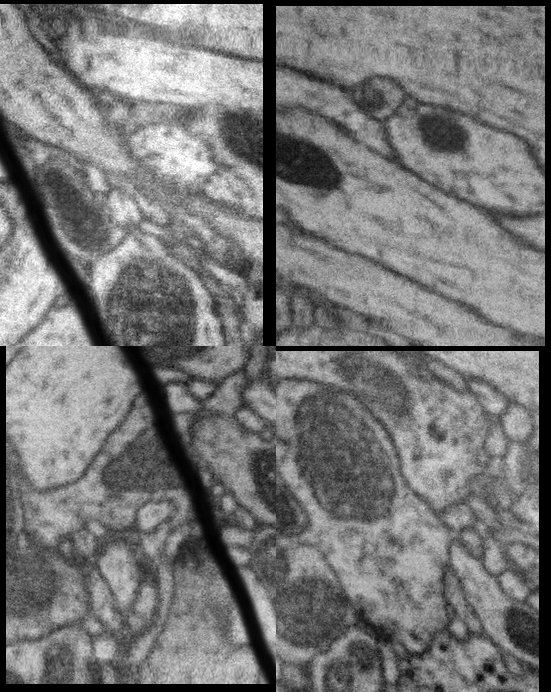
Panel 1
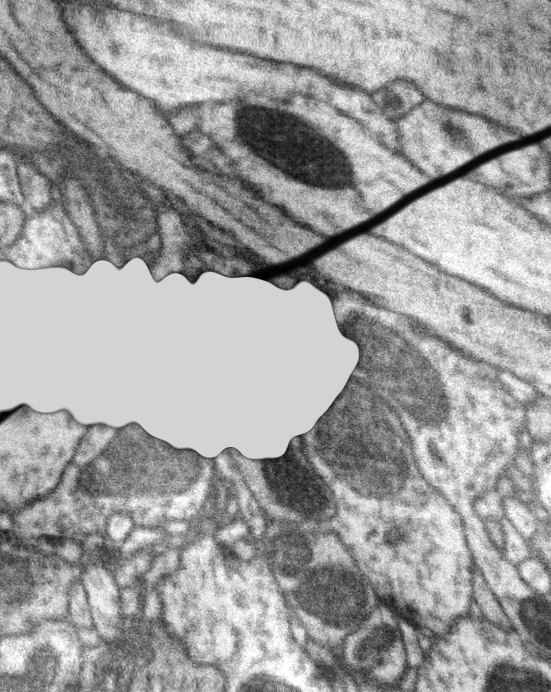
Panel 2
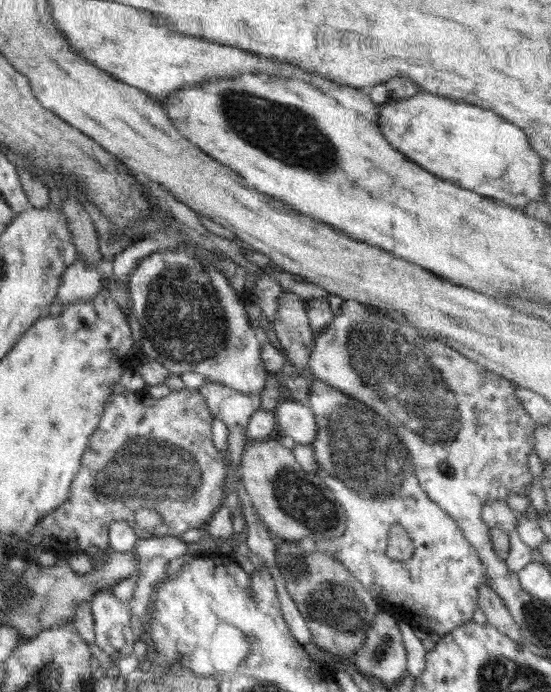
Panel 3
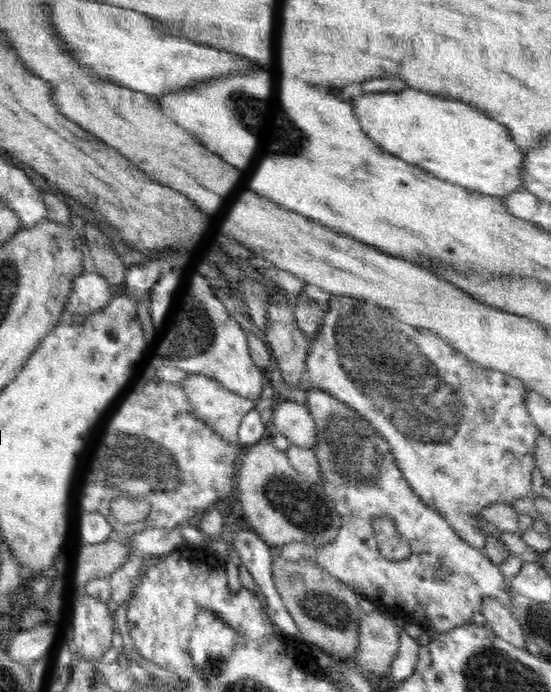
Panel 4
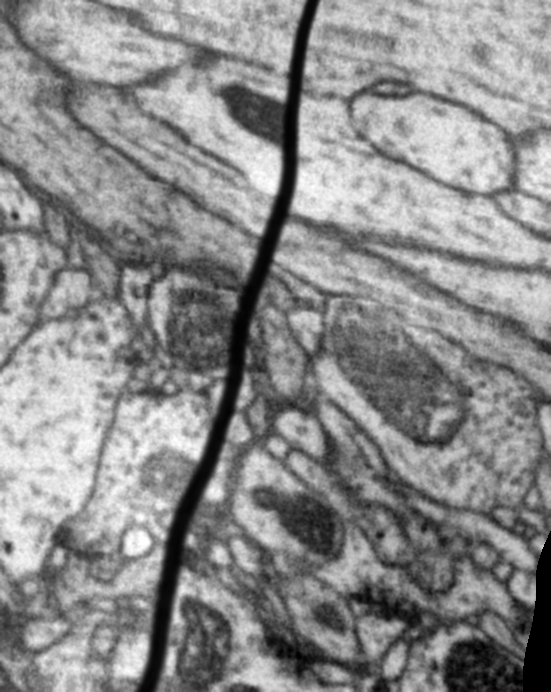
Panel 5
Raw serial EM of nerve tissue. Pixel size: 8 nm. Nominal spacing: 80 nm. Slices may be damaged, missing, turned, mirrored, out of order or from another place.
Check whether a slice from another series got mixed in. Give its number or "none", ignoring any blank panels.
none

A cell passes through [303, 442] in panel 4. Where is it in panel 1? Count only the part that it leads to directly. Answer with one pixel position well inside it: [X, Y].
[272, 406]

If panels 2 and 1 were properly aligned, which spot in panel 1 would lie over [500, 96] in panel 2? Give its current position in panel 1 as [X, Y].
[481, 92]

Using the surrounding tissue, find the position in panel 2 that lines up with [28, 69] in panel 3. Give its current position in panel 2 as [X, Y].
[32, 76]

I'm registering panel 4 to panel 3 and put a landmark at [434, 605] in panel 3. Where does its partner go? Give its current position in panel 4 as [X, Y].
[427, 603]

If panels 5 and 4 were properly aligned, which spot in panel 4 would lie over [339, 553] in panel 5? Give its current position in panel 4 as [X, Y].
[341, 552]

